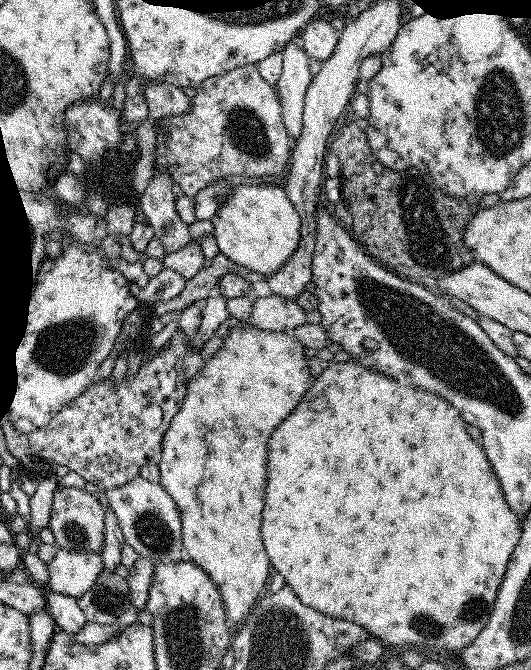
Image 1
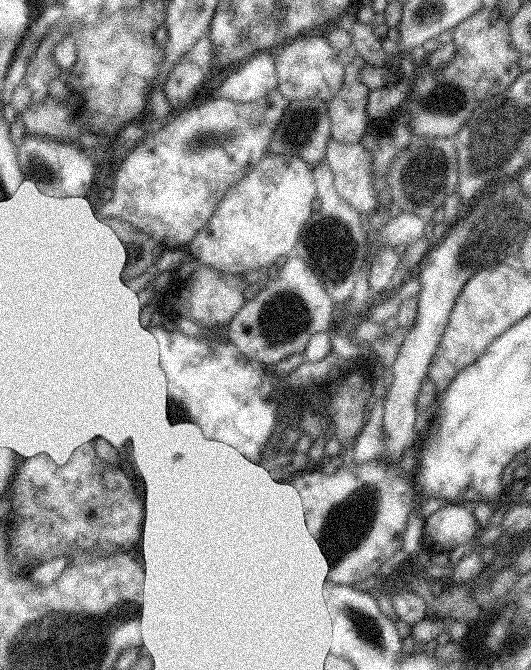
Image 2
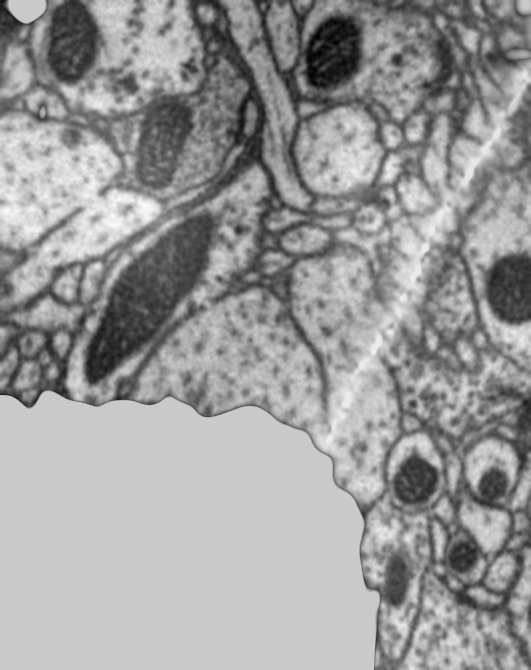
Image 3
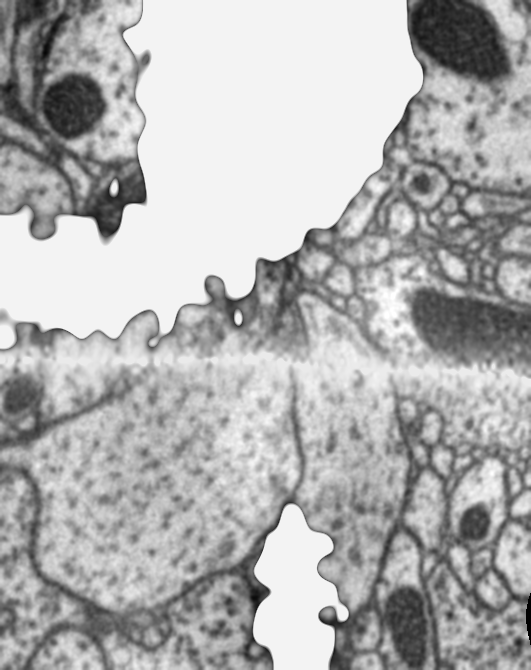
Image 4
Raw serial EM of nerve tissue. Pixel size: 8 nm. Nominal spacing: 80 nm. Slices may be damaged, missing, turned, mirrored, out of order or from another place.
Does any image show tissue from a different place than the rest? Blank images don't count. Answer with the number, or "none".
2

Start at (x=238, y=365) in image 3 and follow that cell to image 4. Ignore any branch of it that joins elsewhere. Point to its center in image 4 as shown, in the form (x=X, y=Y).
(x=142, y=500)

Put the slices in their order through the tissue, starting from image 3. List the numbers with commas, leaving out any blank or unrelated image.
3, 1, 4

